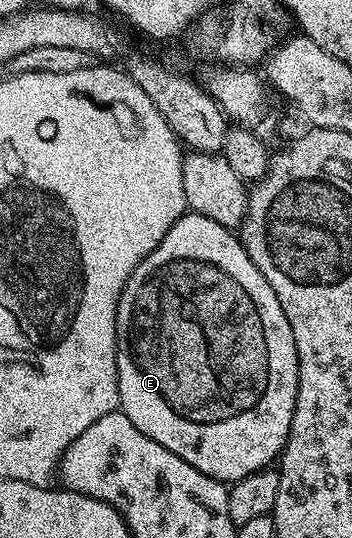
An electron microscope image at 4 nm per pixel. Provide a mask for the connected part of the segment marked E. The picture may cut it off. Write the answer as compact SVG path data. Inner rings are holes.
M191 211L185 212L184 216L179 217L174 223L174 227L170 227L170 231L166 231L162 243L158 243L158 247L154 247L154 251L150 251L150 255L146 255L146 259L142 259L142 263L138 263L138 267L134 267L134 271L118 299L116 308L116 362L118 363L118 395L120 396L119 412L124 413L126 419L130 419L130 423L134 423L134 427L138 427L138 431L142 431L142 435L154 439L154 443L162 443L162 447L166 447L170 451L174 451L174 455L186 459L186 463L190 463L190 467L198 467L198 471L202 471L202 475L210 475L225 483L241 481L246 475L269 468L284 452L284 444L287 443L290 435L290 423L294 419L294 403L298 395L298 375L300 374L300 364L294 347L294 331L290 331L290 319L286 319L286 311L282 311L282 303L278 303L278 295L274 295L274 287L270 287L270 283L266 283L262 271L258 271L258 267L254 267L239 236L233 230L222 227L222 223L214 223L214 219L206 219L206 215L198 215Z

